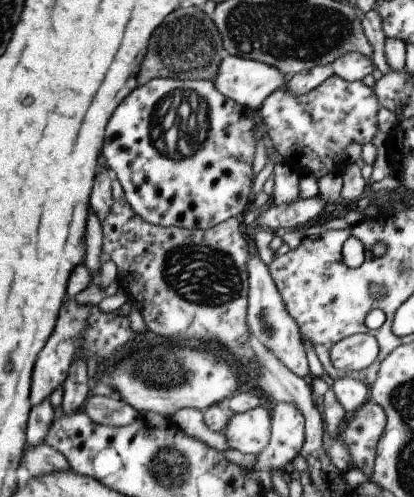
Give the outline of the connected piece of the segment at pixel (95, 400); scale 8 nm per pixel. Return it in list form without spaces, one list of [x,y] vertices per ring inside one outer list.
[[[90,396],[82,406],[85,413],[94,423],[112,427],[124,427],[132,424],[138,412],[116,396]]]

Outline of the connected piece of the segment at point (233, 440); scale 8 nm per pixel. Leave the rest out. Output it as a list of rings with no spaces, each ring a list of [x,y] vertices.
[[[259,406],[244,414],[233,414],[222,433],[230,449],[260,455],[271,438],[270,412]]]

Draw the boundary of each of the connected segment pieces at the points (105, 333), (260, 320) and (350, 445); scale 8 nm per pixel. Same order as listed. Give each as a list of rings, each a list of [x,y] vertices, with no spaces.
[[[66,300],[60,308],[60,316],[54,326],[54,332],[44,344],[34,364],[30,402],[40,404],[50,397],[58,386],[63,385],[79,349],[83,350],[87,359],[96,355],[99,363],[130,342],[133,336],[128,316],[120,316],[116,312],[106,314],[100,311],[98,305],[78,305],[74,300]]]
[[[259,254],[249,256],[247,272],[249,275],[247,326],[252,338],[266,346],[267,350],[271,350],[289,370],[292,370],[293,374],[305,380],[312,380],[314,377],[310,372],[306,350],[299,334],[299,327],[288,315],[284,302],[282,302],[282,298],[271,278],[268,265],[262,262]]]
[[[372,400],[348,415],[340,424],[339,441],[346,445],[352,457],[353,468],[371,477],[375,470],[377,445],[384,433],[387,417],[384,410]]]

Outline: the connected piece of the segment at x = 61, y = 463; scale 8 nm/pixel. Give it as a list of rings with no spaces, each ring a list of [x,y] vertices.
[[[45,443],[38,444],[32,450],[24,452],[22,464],[28,468],[32,476],[41,476],[55,471],[69,471],[71,467],[63,456],[62,451]]]

